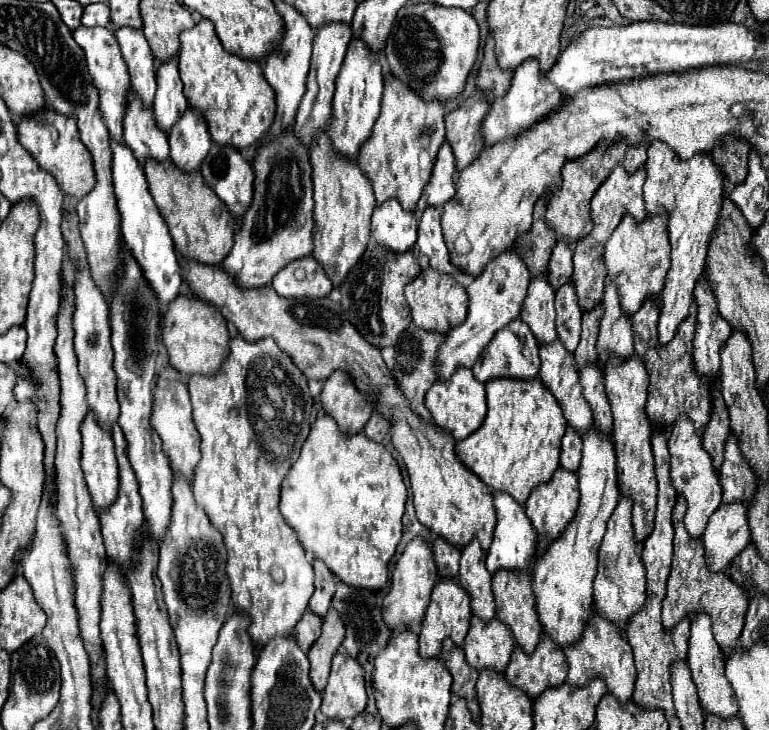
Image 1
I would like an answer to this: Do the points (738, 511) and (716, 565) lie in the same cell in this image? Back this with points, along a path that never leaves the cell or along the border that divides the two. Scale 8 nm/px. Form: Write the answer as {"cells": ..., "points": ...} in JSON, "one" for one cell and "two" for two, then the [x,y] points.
{"cells":"one","points":[[724,528]]}

